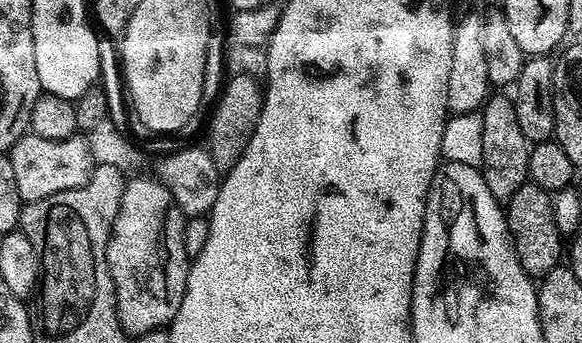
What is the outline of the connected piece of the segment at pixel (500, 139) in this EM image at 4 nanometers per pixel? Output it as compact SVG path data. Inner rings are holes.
M491 94L483 103L481 109L485 122L485 134L481 134L483 147L483 167L481 169L485 182L489 186L489 194L500 202L506 202L517 194L521 185L528 183L529 154L532 145L521 134L521 126L517 123L517 110L515 101L507 94ZM499 95L499 96L495 96Z

